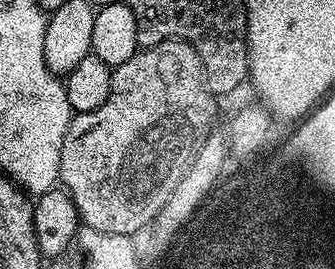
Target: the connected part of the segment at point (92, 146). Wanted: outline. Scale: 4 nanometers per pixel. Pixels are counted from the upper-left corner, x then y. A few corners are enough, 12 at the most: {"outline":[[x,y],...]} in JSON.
{"outline":[[196,48],[113,67],[74,114],[61,185],[83,227],[142,226],[215,129]]}

